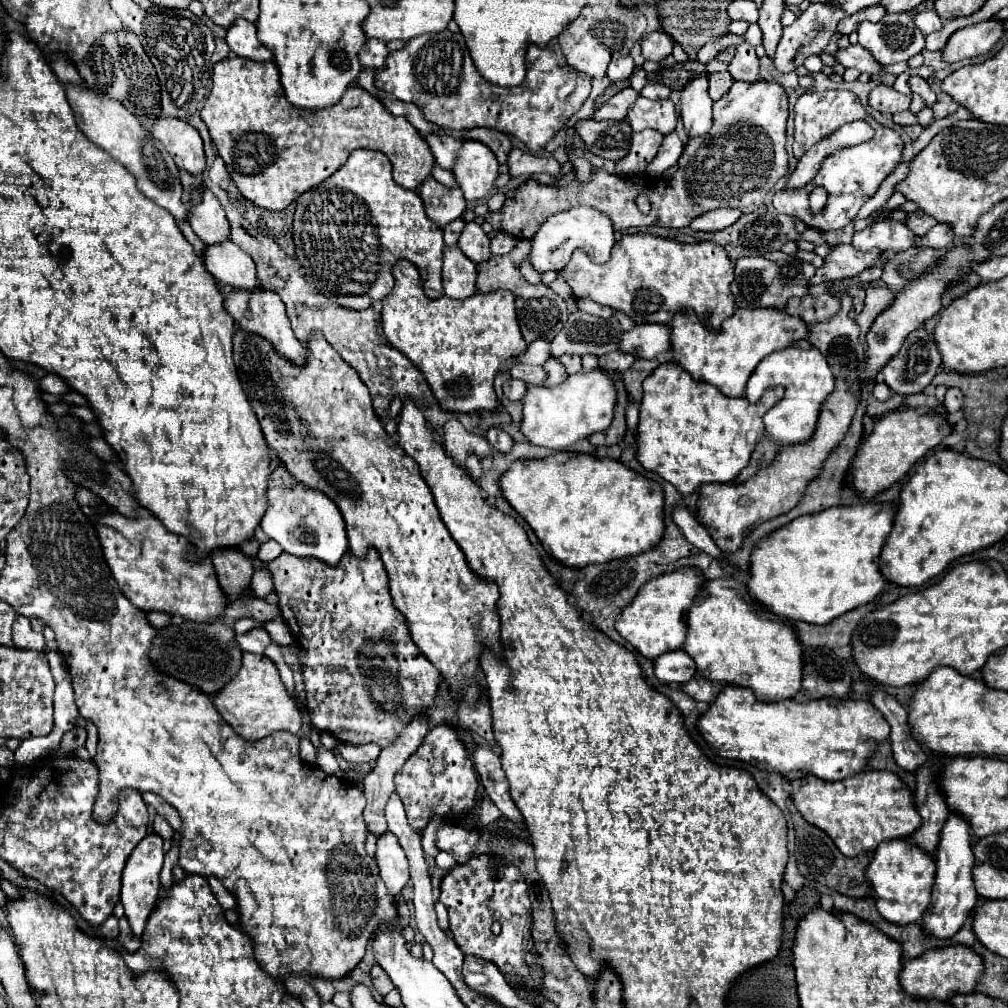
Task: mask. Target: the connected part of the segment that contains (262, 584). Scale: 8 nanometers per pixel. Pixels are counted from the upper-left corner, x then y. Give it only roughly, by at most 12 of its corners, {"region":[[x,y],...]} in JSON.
{"region":[[265,569],[253,573],[255,597],[265,599],[273,593],[273,581]]}

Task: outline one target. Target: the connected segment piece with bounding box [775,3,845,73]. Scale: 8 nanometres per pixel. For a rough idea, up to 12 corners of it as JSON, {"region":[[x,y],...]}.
{"region":[[813,3],[783,29],[775,67],[791,73],[839,33],[843,7]]}

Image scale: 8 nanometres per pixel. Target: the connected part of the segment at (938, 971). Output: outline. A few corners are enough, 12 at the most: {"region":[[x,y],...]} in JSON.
{"region":[[965,945],[905,961],[913,997],[949,1001],[973,993],[985,963]]}

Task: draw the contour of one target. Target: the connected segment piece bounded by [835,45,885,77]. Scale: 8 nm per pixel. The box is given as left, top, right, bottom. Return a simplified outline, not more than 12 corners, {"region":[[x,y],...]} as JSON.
{"region":[[861,45],[837,51],[843,67],[871,77],[883,75],[883,65]]}

